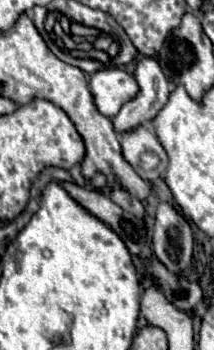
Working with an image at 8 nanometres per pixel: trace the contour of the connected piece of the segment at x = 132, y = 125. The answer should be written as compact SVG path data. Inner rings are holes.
M141 58L135 70L139 76L139 96L127 102L119 114L113 118L113 128L117 134L135 130L141 124L149 124L161 106L169 100L169 82L165 80L155 58Z

